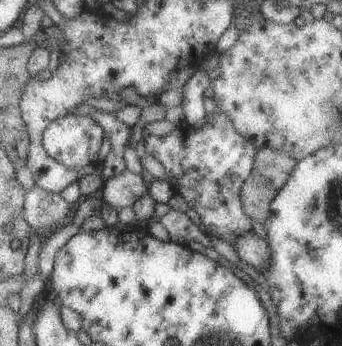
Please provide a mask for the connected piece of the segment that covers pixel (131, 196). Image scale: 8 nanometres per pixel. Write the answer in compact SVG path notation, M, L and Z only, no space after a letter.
M128 169L105 182L99 197L107 206L110 205L115 209L132 207L139 198L150 192L150 186L145 184L141 174L135 174Z

